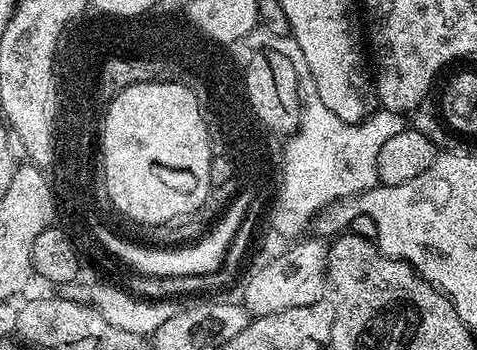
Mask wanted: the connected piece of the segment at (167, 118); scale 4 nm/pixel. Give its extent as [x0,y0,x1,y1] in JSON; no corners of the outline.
[104,80,213,227]

